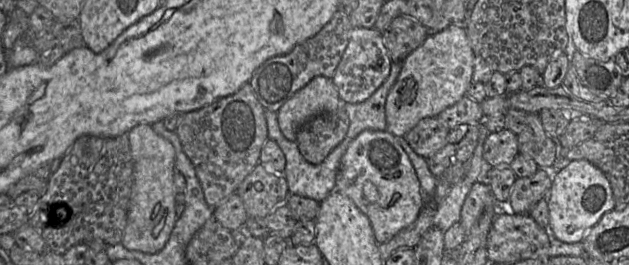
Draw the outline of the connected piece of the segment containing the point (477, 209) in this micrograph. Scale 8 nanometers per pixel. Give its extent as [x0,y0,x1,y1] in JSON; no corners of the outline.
[460,181,500,235]

